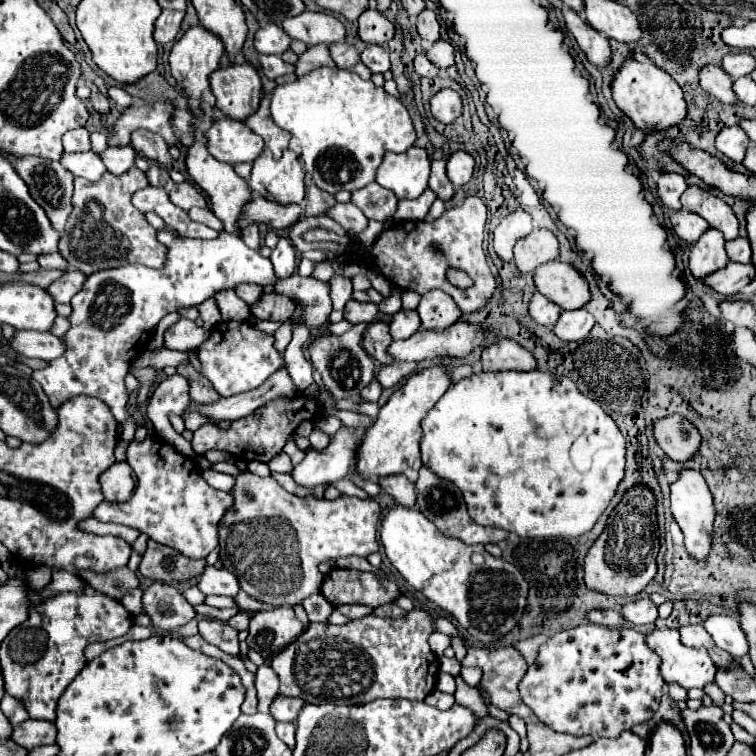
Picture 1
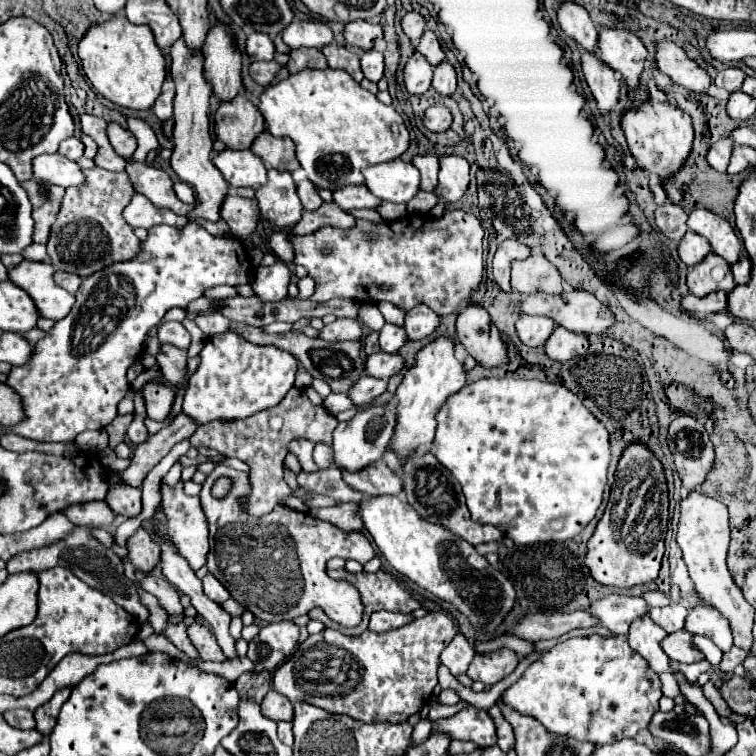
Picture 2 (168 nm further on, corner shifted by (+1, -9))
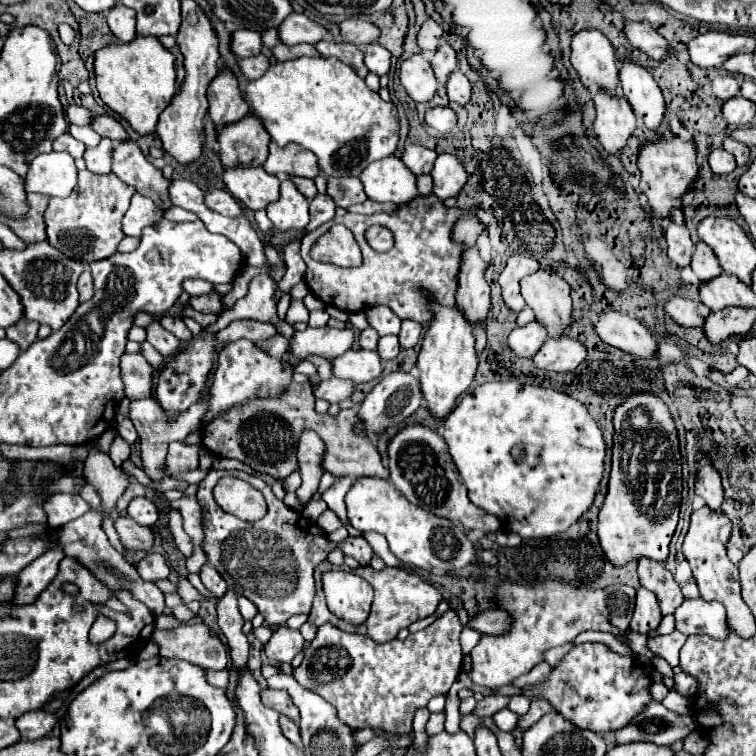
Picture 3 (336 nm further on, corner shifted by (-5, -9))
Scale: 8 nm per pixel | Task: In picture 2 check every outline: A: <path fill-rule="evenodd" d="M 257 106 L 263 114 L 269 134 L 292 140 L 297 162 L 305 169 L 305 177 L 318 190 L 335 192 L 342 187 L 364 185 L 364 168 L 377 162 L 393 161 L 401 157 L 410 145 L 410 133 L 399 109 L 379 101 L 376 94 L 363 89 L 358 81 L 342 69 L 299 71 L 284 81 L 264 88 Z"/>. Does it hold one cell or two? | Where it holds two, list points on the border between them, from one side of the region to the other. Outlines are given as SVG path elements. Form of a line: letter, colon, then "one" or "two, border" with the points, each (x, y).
A: one

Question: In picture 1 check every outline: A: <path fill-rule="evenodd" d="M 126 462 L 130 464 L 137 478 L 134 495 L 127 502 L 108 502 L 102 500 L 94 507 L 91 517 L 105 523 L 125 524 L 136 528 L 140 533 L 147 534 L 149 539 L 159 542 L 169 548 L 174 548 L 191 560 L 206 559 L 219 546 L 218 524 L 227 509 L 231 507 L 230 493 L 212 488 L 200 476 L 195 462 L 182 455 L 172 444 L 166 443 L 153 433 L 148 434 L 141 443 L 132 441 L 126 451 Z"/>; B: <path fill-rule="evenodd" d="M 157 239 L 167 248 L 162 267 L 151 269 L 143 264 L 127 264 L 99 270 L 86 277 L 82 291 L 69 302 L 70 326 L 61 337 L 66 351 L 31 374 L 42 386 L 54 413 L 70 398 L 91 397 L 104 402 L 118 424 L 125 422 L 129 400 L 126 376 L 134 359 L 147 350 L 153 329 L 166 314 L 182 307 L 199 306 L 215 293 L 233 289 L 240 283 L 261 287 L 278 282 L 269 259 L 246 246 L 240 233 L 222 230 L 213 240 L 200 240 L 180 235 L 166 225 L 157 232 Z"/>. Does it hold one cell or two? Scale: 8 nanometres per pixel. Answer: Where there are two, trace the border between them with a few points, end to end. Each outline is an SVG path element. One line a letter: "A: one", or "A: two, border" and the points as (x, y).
A: one
B: one

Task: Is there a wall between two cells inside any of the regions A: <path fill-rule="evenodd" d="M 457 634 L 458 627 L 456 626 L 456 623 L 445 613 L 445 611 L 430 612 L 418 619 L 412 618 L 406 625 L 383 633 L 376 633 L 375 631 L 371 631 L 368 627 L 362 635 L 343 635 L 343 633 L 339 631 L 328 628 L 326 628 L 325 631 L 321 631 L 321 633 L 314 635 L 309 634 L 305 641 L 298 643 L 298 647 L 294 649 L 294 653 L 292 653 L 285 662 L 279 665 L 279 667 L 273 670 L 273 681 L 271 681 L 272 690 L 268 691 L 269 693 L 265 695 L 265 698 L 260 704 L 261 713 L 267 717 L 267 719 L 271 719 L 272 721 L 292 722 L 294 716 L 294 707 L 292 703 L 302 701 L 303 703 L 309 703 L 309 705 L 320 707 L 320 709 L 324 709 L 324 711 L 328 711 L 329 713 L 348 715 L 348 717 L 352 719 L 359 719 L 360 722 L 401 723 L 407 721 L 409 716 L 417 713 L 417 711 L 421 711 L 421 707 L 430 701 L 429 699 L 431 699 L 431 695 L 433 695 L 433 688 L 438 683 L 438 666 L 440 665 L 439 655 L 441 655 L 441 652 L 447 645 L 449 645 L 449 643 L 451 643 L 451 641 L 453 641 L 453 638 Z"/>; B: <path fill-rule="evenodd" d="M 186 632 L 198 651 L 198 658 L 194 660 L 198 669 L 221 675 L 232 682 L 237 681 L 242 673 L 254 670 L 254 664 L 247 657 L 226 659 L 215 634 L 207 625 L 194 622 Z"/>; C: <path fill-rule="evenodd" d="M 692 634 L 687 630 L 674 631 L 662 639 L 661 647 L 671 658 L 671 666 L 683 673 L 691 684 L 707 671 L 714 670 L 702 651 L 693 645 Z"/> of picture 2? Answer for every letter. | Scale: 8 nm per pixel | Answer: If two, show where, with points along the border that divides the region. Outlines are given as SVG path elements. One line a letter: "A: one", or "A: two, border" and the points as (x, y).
A: two, border (272, 690), (280, 692), (292, 702)
B: two, border (198, 658), (209, 661), (226, 660)
C: two, border (671, 659), (689, 663), (705, 659)

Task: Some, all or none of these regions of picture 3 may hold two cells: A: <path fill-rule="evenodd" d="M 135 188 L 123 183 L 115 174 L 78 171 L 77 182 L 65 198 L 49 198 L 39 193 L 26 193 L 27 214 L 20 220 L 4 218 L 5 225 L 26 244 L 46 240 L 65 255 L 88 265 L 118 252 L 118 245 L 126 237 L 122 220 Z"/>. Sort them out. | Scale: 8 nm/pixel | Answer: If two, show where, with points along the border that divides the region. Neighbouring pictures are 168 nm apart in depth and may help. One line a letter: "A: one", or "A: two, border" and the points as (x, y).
A: two, border (50, 198), (43, 214), (46, 239)

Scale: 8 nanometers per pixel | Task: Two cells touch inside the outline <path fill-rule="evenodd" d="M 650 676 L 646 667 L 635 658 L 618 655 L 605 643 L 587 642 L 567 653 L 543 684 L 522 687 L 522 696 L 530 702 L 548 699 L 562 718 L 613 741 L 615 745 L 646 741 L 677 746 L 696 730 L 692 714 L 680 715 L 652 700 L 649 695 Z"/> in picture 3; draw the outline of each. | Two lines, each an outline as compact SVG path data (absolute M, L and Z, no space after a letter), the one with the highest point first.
M587 642L567 653L543 684L522 687L522 696L530 702L533 699L548 699L562 718L576 727L602 736L607 731L617 732L627 726L651 702L650 676L646 667L635 658L618 655L605 643Z
M651 700L631 723L616 731L607 731L602 738L615 745L646 741L655 745L677 746L696 730L692 714L680 715Z

